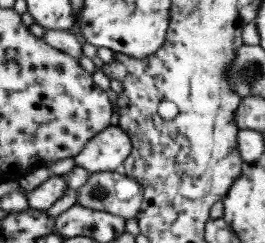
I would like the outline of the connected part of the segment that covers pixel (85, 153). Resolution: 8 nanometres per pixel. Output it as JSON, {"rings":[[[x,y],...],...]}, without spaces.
{"rings":[[[108,126],[90,137],[76,156],[71,157],[78,167],[88,173],[118,171],[130,154],[129,137],[118,126]]]}

